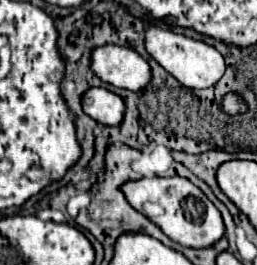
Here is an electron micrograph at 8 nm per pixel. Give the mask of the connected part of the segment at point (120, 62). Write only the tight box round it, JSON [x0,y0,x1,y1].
[90,44,150,92]

